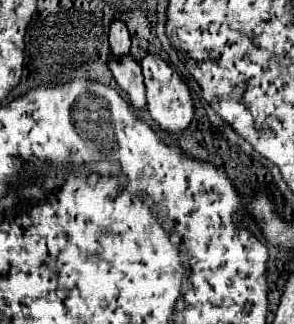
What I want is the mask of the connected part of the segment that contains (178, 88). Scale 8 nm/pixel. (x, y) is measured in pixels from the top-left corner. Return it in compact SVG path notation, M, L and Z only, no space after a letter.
M156 54L144 56L140 60L140 66L142 66L142 74L144 74L144 86L146 86L146 106L152 114L152 118L156 120L156 124L160 128L168 130L170 134L182 134L184 128L188 128L190 120L194 118L194 102L192 102L188 86L174 72L174 68Z

